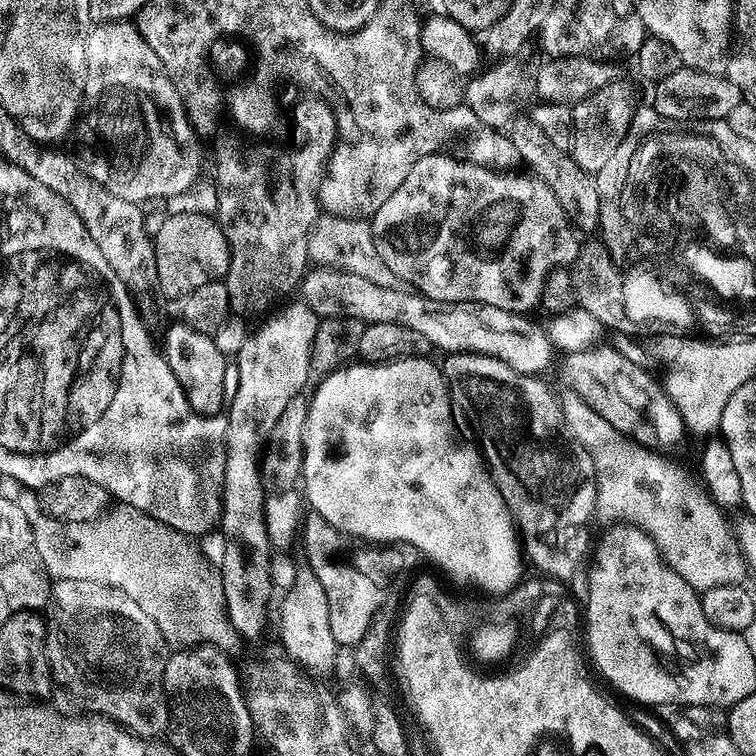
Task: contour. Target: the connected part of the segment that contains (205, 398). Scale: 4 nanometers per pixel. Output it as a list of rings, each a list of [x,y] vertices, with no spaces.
[[[177,322],[164,336],[162,355],[168,361],[170,370],[174,370],[174,378],[178,378],[190,406],[199,416],[219,416],[225,411],[224,379],[227,376],[229,379],[230,364],[218,350],[211,335],[198,332],[183,322]]]

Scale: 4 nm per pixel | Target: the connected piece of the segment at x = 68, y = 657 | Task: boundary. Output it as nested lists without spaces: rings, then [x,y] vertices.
[[[58,580],[51,585],[51,595],[46,605],[46,623],[48,633],[44,641],[46,642],[46,654],[48,655],[48,665],[52,671],[52,678],[57,689],[65,688],[78,703],[81,704],[83,711],[97,716],[107,716],[108,719],[123,724],[133,736],[145,738],[160,738],[168,731],[168,700],[164,697],[164,675],[166,674],[166,662],[170,655],[170,645],[168,639],[158,630],[154,618],[134,602],[120,588],[112,584],[100,584],[97,580]]]

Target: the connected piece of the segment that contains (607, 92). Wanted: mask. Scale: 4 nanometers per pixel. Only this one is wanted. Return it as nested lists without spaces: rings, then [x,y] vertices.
[[[623,78],[611,80],[606,86],[602,86],[597,92],[575,105],[571,109],[571,114],[570,155],[583,172],[598,174],[602,166],[610,162],[613,154],[621,151],[628,131],[634,126],[634,121],[637,119],[635,118],[636,92]]]

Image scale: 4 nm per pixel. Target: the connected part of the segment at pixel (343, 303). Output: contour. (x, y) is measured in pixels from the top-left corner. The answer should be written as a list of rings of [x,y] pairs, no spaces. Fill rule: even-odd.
[[[315,267],[305,275],[302,281],[303,303],[309,304],[317,314],[317,317],[345,316],[354,318],[366,324],[378,322],[394,322],[398,326],[410,326],[410,330],[418,330],[422,338],[433,349],[441,348],[444,354],[475,354],[478,356],[495,356],[497,360],[506,362],[510,370],[520,372],[523,376],[544,374],[548,363],[552,360],[554,349],[547,331],[536,324],[531,324],[525,315],[507,312],[498,306],[479,304],[478,302],[466,302],[465,304],[445,304],[438,306],[437,301],[429,300],[421,296],[415,290],[405,290],[403,287],[387,288],[386,286],[374,286],[370,278],[362,278],[358,274],[341,272],[335,269]]]

